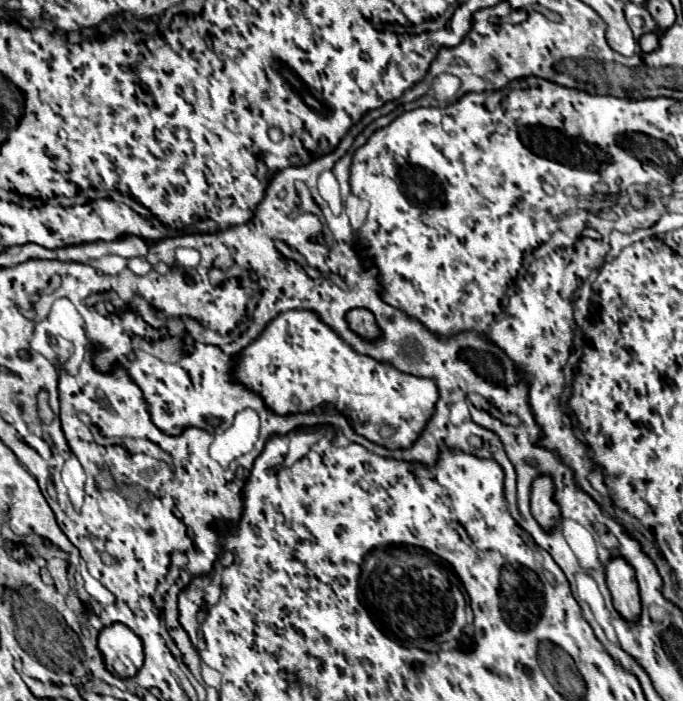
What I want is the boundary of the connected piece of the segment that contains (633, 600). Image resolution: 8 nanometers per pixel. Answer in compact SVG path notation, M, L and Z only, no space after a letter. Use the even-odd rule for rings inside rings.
M614 558L612 562L608 562L606 584L612 592L616 612L628 622L638 622L642 606L640 606L640 596L638 596L638 586L632 566L622 558Z

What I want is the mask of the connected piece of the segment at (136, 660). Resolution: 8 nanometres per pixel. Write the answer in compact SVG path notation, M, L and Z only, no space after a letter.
M114 622L110 626L106 626L102 632L100 632L100 638L98 638L98 648L102 652L102 656L106 658L106 666L112 674L120 676L120 678L126 678L126 676L134 676L138 672L138 668L142 668L144 664L144 648L142 648L142 640L122 622Z

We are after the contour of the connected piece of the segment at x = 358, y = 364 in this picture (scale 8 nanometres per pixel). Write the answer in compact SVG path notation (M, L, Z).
M290 310L278 314L266 326L266 330L234 358L230 378L246 386L250 392L258 394L264 400L264 406L278 416L308 414L318 406L330 404L336 412L344 414L350 420L356 434L390 450L410 448L420 438L434 414L438 400L436 382L432 382L430 378L400 374L400 370L388 366L386 362L378 362L370 356L354 352L332 328L324 326L324 322L320 322L320 318L316 318L316 314L312 314L310 310Z

